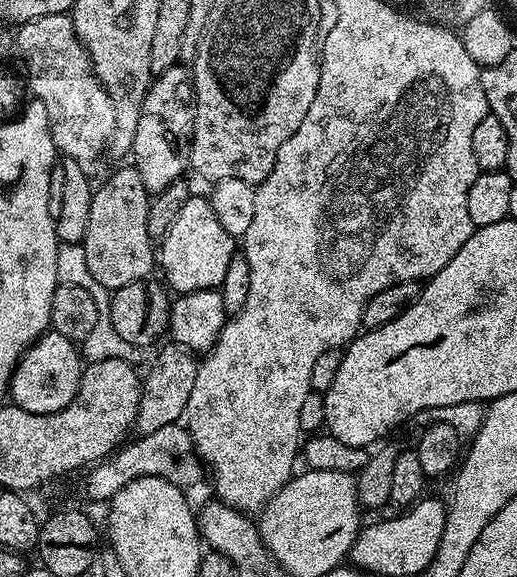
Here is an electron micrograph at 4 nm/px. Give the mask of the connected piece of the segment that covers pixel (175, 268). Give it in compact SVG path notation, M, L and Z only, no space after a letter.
M191 196L175 216L171 228L167 228L159 242L159 270L165 273L163 282L174 295L200 290L215 290L227 276L227 264L235 253L235 240L215 220L208 197Z

